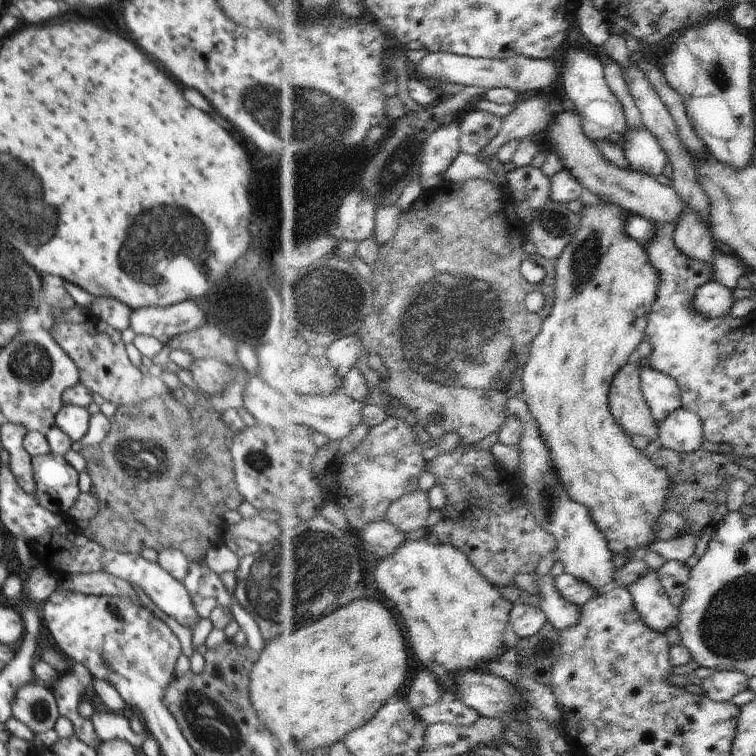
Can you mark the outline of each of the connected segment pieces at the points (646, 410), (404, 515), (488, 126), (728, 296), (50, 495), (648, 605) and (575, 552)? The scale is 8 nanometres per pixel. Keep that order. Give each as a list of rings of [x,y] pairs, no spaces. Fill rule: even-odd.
[[[631,360],[616,376],[611,390],[613,413],[633,436],[640,434],[650,441],[660,440],[660,427],[643,391],[643,363]]]
[[[420,488],[401,498],[389,510],[388,520],[404,532],[414,532],[420,528],[428,529],[428,518],[432,514],[432,503],[429,493]]]
[[[474,111],[461,123],[461,145],[464,153],[477,155],[486,150],[500,134],[506,118],[487,111]]]
[[[716,278],[705,284],[697,294],[697,309],[710,318],[725,317],[736,304],[733,292]]]
[[[49,455],[33,457],[31,460],[33,466],[33,477],[35,480],[35,496],[37,501],[49,511],[67,515],[68,509],[76,502],[79,490],[79,472],[66,462],[66,459],[60,455]]]
[[[650,571],[648,576],[642,577],[642,580],[629,586],[629,589],[650,628],[666,634],[670,628],[681,626],[681,607],[668,594],[659,571]]]
[[[525,399],[516,400],[508,408],[508,416],[516,414],[514,408],[520,412],[522,420],[528,420],[525,424],[525,436],[520,444],[521,458],[518,462],[520,471],[524,475],[524,481],[529,488],[528,504],[533,513],[537,516],[537,521],[550,533],[554,534],[559,540],[559,549],[556,552],[558,560],[564,561],[567,572],[581,578],[594,589],[600,591],[600,595],[609,592],[615,586],[617,580],[617,568],[614,564],[614,552],[610,548],[609,539],[598,528],[597,522],[591,514],[591,508],[585,504],[575,501],[570,495],[569,490],[564,486],[559,475],[559,469],[554,464],[551,457],[550,447],[544,440],[541,426],[538,419],[528,412],[529,404]],[[522,408],[526,408],[522,414]]]

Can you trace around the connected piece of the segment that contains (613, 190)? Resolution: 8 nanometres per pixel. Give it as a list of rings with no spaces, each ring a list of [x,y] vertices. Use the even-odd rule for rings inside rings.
[[[567,110],[558,113],[549,124],[549,136],[553,148],[563,159],[568,169],[586,188],[595,193],[602,201],[614,203],[628,209],[634,215],[640,215],[651,221],[662,224],[679,222],[682,215],[689,213],[684,199],[671,183],[663,185],[658,178],[634,169],[626,169],[608,160],[600,146],[586,134],[582,115],[578,110]]]

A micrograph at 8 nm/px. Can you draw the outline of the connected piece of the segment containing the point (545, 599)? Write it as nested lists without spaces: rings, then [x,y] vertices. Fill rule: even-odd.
[[[547,574],[536,580],[540,587],[540,605],[547,612],[550,622],[553,622],[562,632],[578,626],[583,619],[584,607],[570,602],[557,587],[557,577]]]

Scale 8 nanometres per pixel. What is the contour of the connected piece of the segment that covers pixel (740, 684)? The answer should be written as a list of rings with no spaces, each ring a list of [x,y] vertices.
[[[734,669],[733,671],[717,671],[704,680],[704,694],[718,702],[728,702],[736,694],[749,688],[749,675]]]

